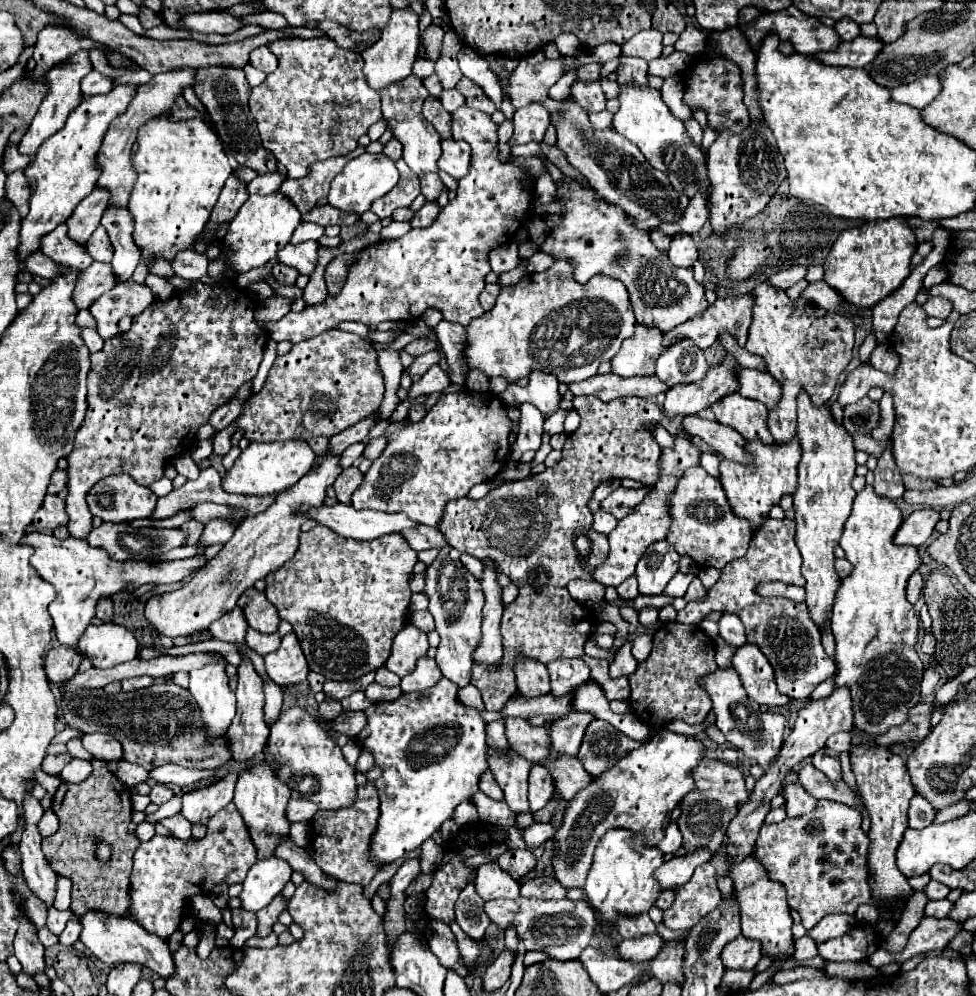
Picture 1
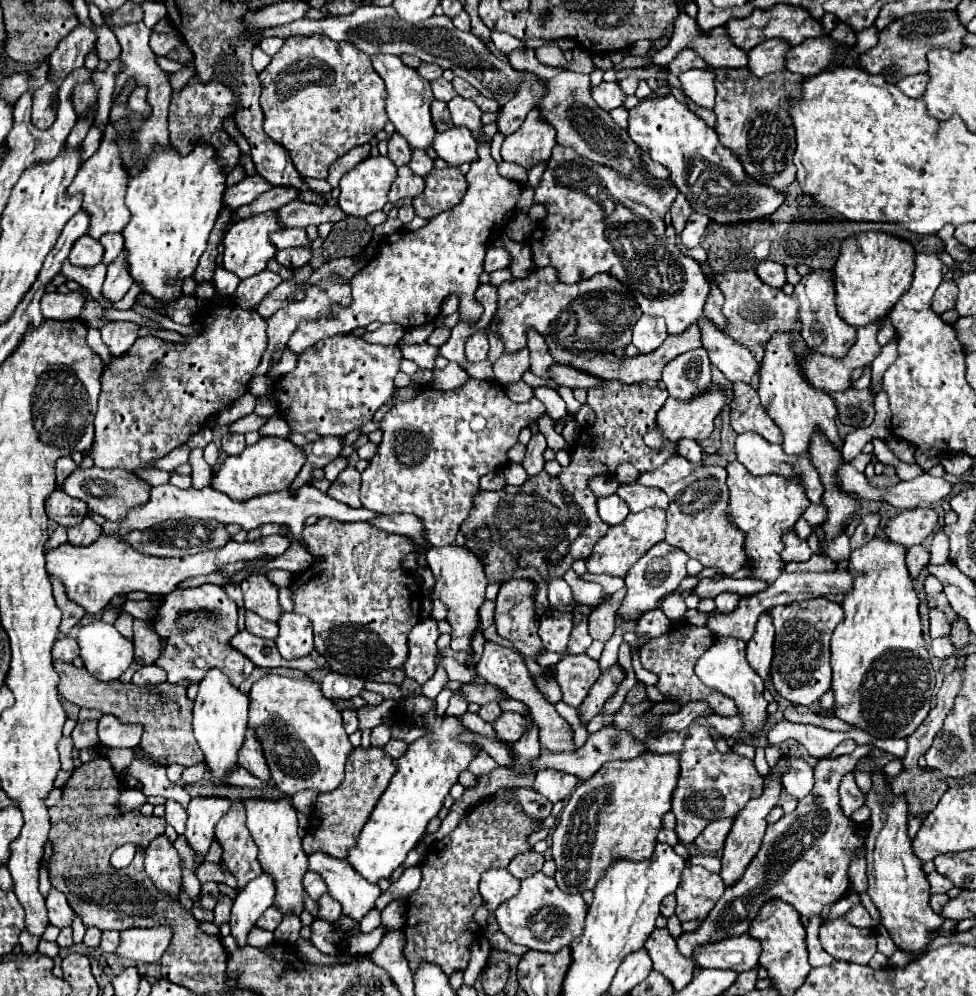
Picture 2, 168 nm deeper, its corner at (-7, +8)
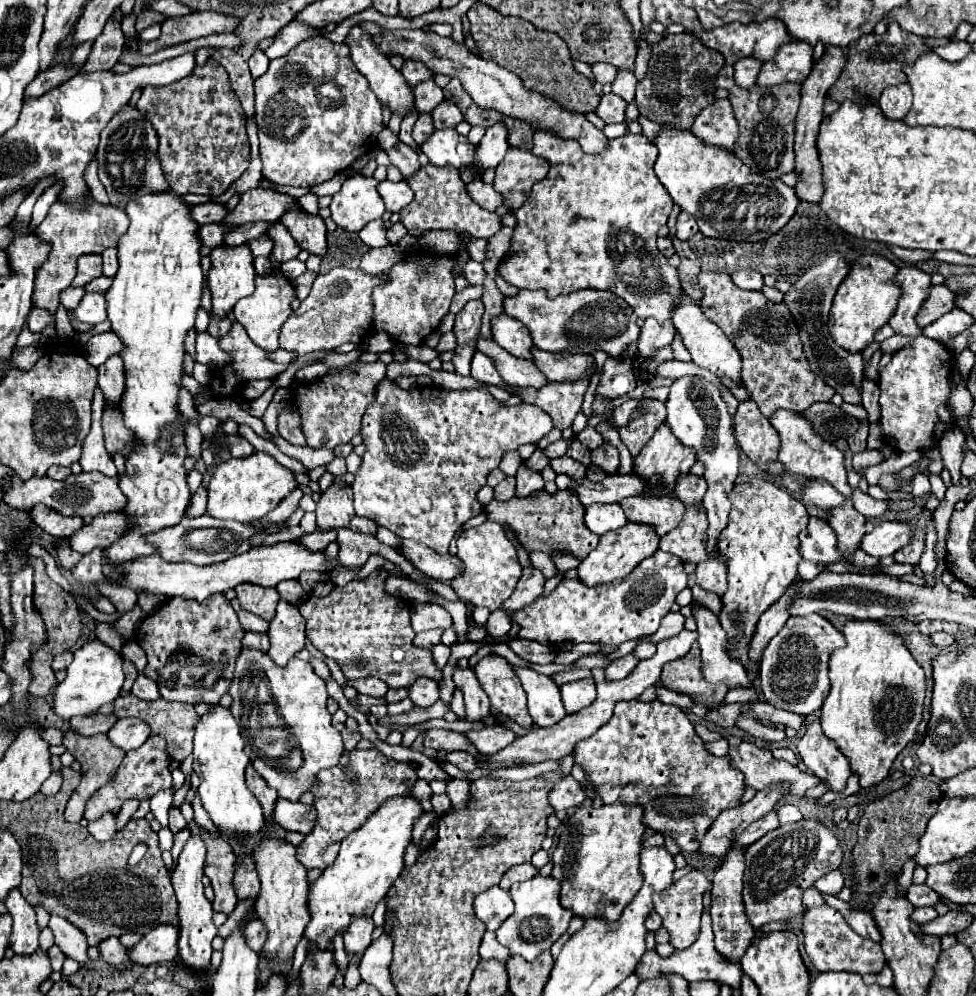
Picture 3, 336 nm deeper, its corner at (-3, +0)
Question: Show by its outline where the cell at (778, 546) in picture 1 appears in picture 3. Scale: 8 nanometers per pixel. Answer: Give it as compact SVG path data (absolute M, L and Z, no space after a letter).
M821 614L791 616L781 632L769 642L759 664L761 692L765 702L775 708L807 716L821 708L829 694L827 662L835 648L845 646L843 634Z

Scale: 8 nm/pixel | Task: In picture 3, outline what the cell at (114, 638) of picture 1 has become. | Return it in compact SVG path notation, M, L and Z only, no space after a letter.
M89 640L85 646L81 646L75 652L73 662L67 668L67 678L57 686L53 698L53 710L63 718L69 720L71 716L87 716L93 710L97 710L99 706L113 702L123 686L123 658L109 646L105 646L101 640Z

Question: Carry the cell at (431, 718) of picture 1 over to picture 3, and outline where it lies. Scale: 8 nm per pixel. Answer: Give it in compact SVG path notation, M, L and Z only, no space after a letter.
M413 794L389 798L379 810L371 814L369 822L365 822L341 842L341 850L333 866L329 866L309 888L311 922L305 928L305 936L321 950L327 948L337 932L343 932L349 926L351 916L371 916L375 904L385 898L391 884L403 870L403 856L411 844L413 824L417 818L421 818L421 814L423 808Z

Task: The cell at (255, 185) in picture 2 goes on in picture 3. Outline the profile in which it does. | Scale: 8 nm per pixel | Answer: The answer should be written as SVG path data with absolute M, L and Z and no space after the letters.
M207 202L207 204L197 204L191 210L191 216L199 224L211 224L211 222L221 222L229 214L225 204L217 202Z

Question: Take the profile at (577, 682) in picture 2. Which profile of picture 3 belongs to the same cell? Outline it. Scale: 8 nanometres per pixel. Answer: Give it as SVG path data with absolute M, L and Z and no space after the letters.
M583 678L575 682L567 682L561 686L561 698L567 714L573 714L595 700L595 680Z

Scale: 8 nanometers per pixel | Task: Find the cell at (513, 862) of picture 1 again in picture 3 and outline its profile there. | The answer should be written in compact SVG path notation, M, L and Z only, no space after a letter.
M521 864L521 866L513 866L511 870L507 870L505 874L503 874L503 880L499 882L499 886L501 888L505 888L505 890L509 890L515 882L523 882L523 880L529 880L529 878L533 878L537 874L537 868L533 866L533 864Z

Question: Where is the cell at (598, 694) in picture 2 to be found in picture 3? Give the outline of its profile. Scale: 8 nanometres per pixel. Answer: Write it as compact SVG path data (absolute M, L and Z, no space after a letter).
M623 656L619 660L613 660L607 668L605 668L605 678L609 680L617 680L617 678L625 678L635 666L637 666L637 658L635 656Z

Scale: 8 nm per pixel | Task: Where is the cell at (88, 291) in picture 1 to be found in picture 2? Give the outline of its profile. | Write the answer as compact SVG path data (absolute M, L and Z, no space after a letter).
M47 292L41 298L41 312L47 320L75 320L75 318L79 318L83 304L85 304L85 298L81 294Z

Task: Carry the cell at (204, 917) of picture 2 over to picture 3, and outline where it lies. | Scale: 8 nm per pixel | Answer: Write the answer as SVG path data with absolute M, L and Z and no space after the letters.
M191 836L185 844L185 848L179 854L179 862L175 872L171 874L171 882L177 894L177 902L179 902L179 922L181 922L181 936L179 936L179 956L181 960L197 970L203 970L209 960L211 960L211 940L217 934L217 928L213 924L213 906L211 902L205 898L203 894L203 866L205 866L205 842L201 842L201 838Z

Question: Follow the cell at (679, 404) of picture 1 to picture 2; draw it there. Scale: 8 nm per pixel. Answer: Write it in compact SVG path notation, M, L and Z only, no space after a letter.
M715 384L705 394L701 394L701 398L693 398L693 402L677 402L675 398L667 398L663 410L657 414L657 428L649 430L643 436L645 444L653 450L661 450L665 446L665 442L671 442L673 446L677 446L679 440L683 440L683 438L689 438L695 442L709 438L709 434L713 432L713 420L725 406L725 400L727 400L725 390Z

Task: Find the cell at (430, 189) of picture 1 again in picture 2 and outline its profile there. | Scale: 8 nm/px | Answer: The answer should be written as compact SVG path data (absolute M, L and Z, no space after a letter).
M413 148L413 156L411 156L411 162L407 164L415 174L419 176L425 176L431 168L433 168L433 160L425 154L425 150L415 150Z

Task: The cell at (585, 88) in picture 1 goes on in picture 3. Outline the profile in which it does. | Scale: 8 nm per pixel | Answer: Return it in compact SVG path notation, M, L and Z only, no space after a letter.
M603 94L595 114L605 124L613 124L613 122L623 122L625 120L625 108L627 108L627 102L623 98L619 98L615 94Z

